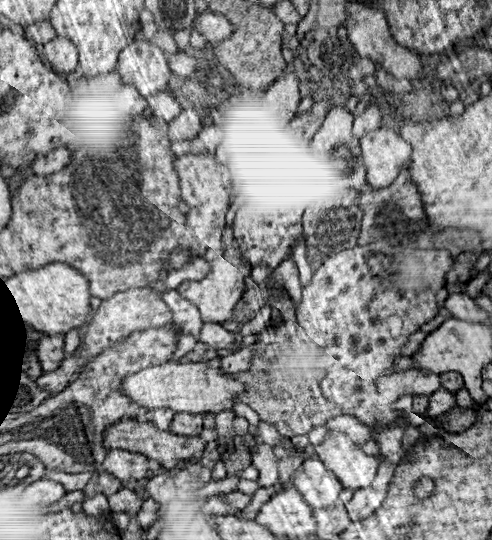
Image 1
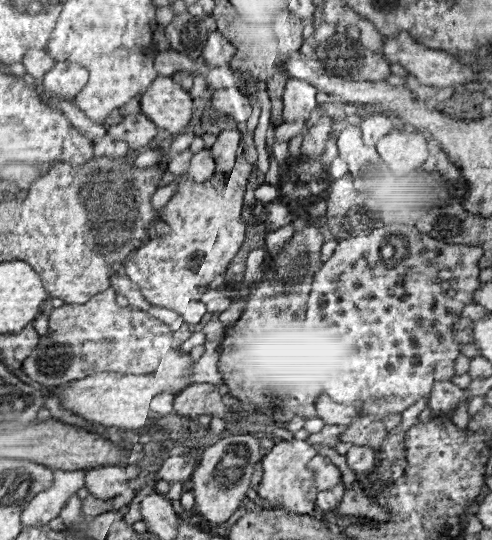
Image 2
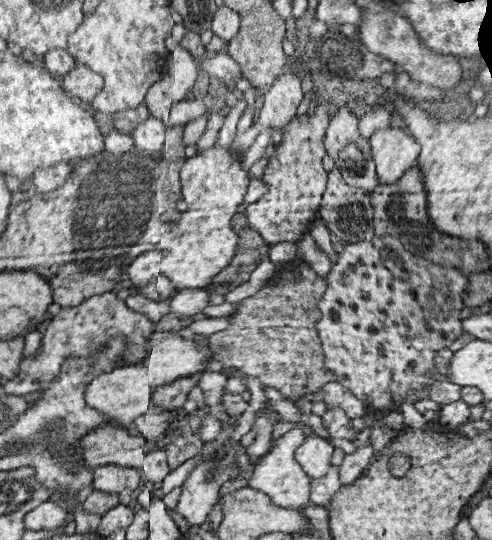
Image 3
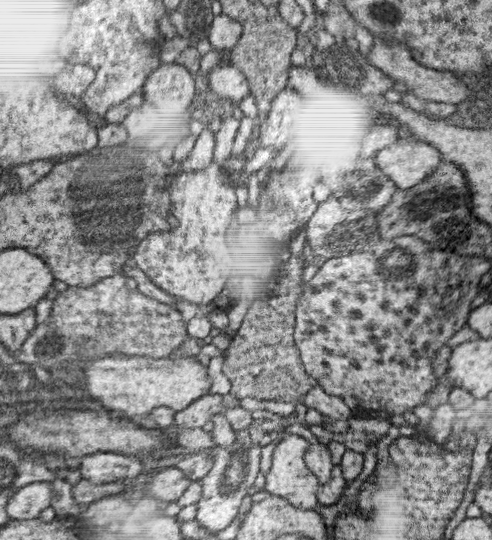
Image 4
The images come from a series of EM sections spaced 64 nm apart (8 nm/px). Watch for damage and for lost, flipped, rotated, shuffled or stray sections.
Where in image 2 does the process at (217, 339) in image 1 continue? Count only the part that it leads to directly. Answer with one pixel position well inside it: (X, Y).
(195, 311)

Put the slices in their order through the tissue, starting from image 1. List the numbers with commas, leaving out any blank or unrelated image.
1, 3, 4, 2

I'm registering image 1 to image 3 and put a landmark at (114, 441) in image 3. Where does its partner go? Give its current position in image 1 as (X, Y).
(129, 430)

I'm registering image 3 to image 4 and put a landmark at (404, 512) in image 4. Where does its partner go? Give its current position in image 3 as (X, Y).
(417, 500)

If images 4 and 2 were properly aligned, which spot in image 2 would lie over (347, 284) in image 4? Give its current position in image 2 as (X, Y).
(359, 270)

